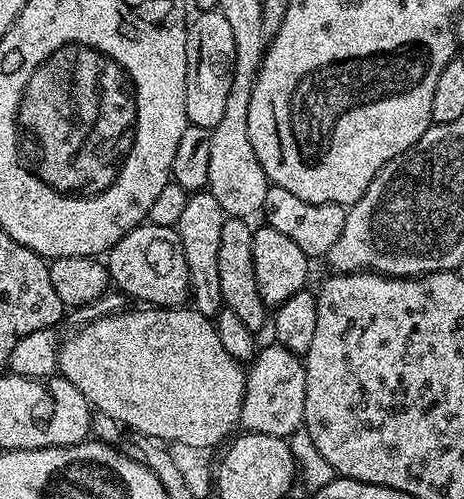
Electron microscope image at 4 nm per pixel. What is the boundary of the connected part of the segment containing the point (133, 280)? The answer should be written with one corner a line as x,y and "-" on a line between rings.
152,223
137,225
109,248
107,268
110,282
126,298
138,297
141,300
138,302
153,307
181,307
190,296
187,259
176,228
168,229

